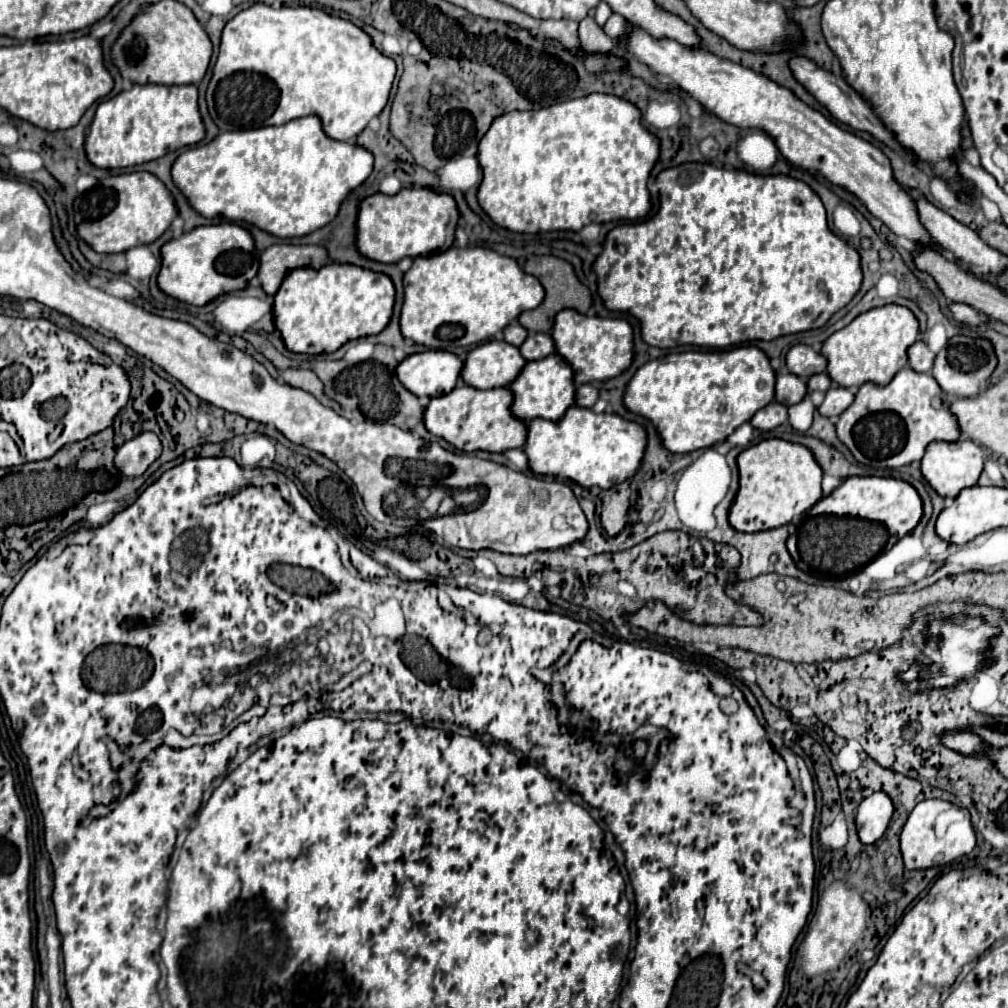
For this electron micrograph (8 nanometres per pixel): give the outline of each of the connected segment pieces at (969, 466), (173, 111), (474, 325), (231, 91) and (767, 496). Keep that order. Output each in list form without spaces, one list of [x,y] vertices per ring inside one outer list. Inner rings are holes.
[[[958,439],[958,441],[952,441],[952,443],[946,443],[946,441],[934,441],[926,447],[926,453],[922,457],[922,463],[920,463],[920,471],[922,471],[922,477],[930,483],[930,487],[942,495],[942,497],[956,497],[962,489],[966,487],[972,487],[976,485],[980,473],[984,469],[984,461],[982,461],[982,447],[976,445],[974,441],[964,441],[964,439]]]
[[[134,85],[98,105],[84,151],[94,167],[122,169],[158,159],[180,147],[196,145],[202,139],[204,123],[198,111],[196,85]]]
[[[450,247],[442,253],[416,257],[404,273],[400,331],[406,339],[432,349],[476,345],[502,331],[522,311],[538,307],[542,299],[540,281],[524,273],[512,257],[484,247]]]
[[[254,3],[232,17],[222,31],[218,59],[206,89],[206,103],[208,113],[220,131],[284,125],[296,117],[316,115],[330,139],[350,141],[384,109],[394,73],[396,63],[378,53],[372,47],[370,37],[352,21],[328,15],[314,7],[274,9]]]
[[[764,439],[738,457],[738,493],[732,501],[728,521],[736,531],[756,533],[790,523],[796,515],[808,511],[820,497],[822,471],[810,449],[784,439]]]

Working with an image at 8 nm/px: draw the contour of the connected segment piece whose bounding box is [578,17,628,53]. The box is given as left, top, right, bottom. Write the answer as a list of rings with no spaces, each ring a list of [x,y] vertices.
[[[586,17],[580,21],[580,45],[584,47],[584,51],[588,53],[594,53],[594,51],[610,51],[610,49],[616,49],[620,45],[624,45],[628,41],[628,35],[620,37],[620,39],[612,39],[608,37],[592,17]]]

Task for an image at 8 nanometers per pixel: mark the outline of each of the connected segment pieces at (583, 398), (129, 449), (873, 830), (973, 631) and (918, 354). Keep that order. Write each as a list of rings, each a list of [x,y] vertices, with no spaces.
[[[578,385],[576,387],[576,405],[580,407],[592,407],[598,399],[598,385]]]
[[[144,431],[138,437],[118,447],[114,467],[124,477],[140,477],[162,453],[162,443],[156,433]]]
[[[878,791],[866,797],[856,813],[856,829],[860,841],[864,845],[876,843],[884,835],[892,813],[894,813],[894,805],[886,793]]]
[[[930,619],[928,625],[932,635],[942,633],[944,635],[944,643],[940,649],[940,659],[932,665],[932,667],[924,667],[920,663],[912,665],[910,671],[906,671],[900,679],[908,685],[910,691],[918,693],[922,689],[930,689],[930,687],[950,687],[954,683],[958,683],[960,679],[964,679],[968,673],[974,673],[978,669],[978,663],[982,659],[982,653],[988,649],[988,639],[992,635],[998,633],[998,629],[988,627],[984,621],[978,619],[952,619],[952,621],[940,621],[940,619]]]
[[[916,341],[908,349],[908,365],[910,365],[910,369],[914,369],[918,373],[930,373],[932,363],[934,363],[934,357],[936,355],[922,341]]]

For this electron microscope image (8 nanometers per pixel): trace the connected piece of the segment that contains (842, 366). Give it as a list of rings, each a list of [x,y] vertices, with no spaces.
[[[884,305],[858,315],[850,325],[830,335],[820,353],[826,357],[826,375],[840,387],[858,389],[862,383],[888,385],[898,369],[906,365],[906,349],[918,337],[914,313],[902,305]]]

